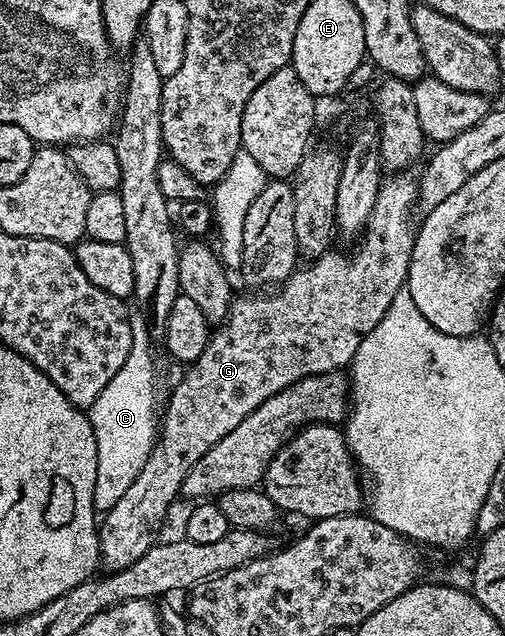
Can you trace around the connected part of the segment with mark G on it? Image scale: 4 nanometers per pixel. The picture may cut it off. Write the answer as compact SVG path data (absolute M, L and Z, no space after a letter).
M392 174L392 176L381 183L378 190L378 198L372 207L372 213L368 219L368 227L364 229L359 237L356 249L347 256L344 252L336 252L337 250L329 250L323 252L322 255L315 257L305 266L297 267L296 271L279 285L275 290L269 291L267 294L248 294L252 296L237 295L231 306L228 307L228 319L223 324L219 325L209 335L208 345L206 350L202 350L202 354L193 364L187 369L188 372L176 384L176 389L172 392L172 397L168 400L168 409L163 409L162 423L158 428L158 435L155 444L152 446L150 458L146 458L146 466L142 466L142 474L138 474L138 478L134 478L134 483L131 484L130 490L126 490L126 494L122 494L122 498L109 512L103 513L102 519L98 524L100 534L100 563L109 573L117 572L118 570L126 570L126 566L130 566L134 562L138 562L138 558L142 558L142 554L146 554L146 550L150 550L152 545L157 543L160 532L160 527L164 524L164 519L168 516L168 507L176 500L176 495L181 495L184 479L186 474L190 474L190 470L194 466L194 462L198 462L198 458L202 458L202 454L206 454L218 442L222 442L222 438L226 438L226 434L230 434L230 430L234 430L234 426L238 426L238 422L242 422L250 414L254 414L254 410L258 410L258 406L262 406L262 402L266 402L266 398L270 398L274 394L278 394L282 390L286 390L294 382L298 382L302 378L310 378L318 374L326 374L327 372L338 372L347 369L351 365L354 354L358 350L358 346L362 346L362 338L366 338L366 334L370 334L370 330L374 330L374 326L378 326L378 322L382 322L382 318L386 314L386 310L390 310L390 302L394 302L394 294L398 294L398 290L406 287L408 278L408 267L410 266L410 258L412 257L412 247L416 241L414 235L414 224L412 228L411 220L414 217L414 208L416 202L416 190L418 180L412 174Z

